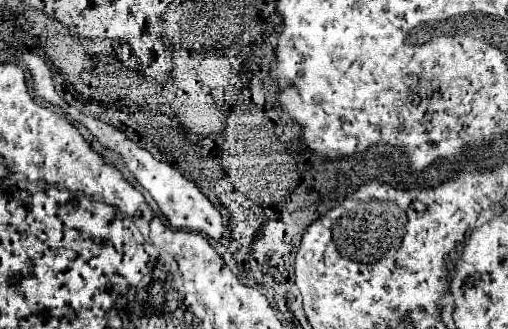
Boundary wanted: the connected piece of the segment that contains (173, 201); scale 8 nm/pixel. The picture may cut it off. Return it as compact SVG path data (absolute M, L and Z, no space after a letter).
M83 117L81 123L91 131L91 135L95 135L105 147L117 151L125 165L129 167L129 171L135 175L135 179L151 193L151 197L155 199L155 203L159 205L159 209L163 211L163 215L167 217L169 225L175 229L189 229L189 231L197 231L203 233L209 239L219 239L223 235L223 223L221 223L221 213L215 209L215 205L199 191L199 187L189 181L183 173L179 173L175 167L157 161L145 147L141 147L139 143L131 141L123 131L119 131L113 125L107 125L99 119L93 117Z

